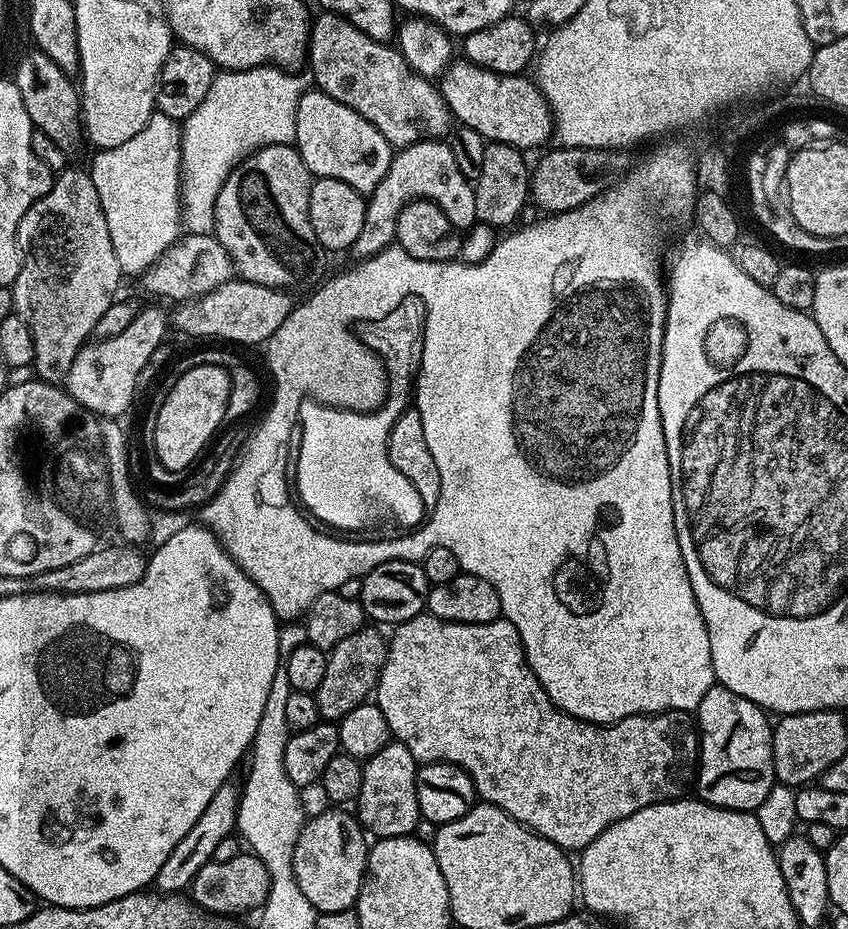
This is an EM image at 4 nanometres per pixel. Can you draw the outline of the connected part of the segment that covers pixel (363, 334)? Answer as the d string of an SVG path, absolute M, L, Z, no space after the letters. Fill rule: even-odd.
M405 293L397 300L400 304L404 304L404 308L396 308L396 316L392 316L392 320L388 320L388 316L384 316L384 320L380 320L380 313L376 312L376 320L364 320L364 324L368 324L368 328L348 328L346 333L352 336L353 340L357 340L360 348L368 348L368 352L376 352L376 356L380 356L380 352L384 352L384 356L380 356L380 368L384 368L384 364L392 364L392 380L380 380L380 405L375 410L380 415L380 432L376 432L376 436L380 436L380 440L372 440L372 428L368 428L368 424L372 424L372 412L353 412L350 408L339 407L332 398L320 397L312 391L302 393L298 417L298 447L294 452L294 492L300 495L299 503L312 516L316 515L315 519L321 525L329 524L329 526L324 526L332 530L340 530L336 528L368 528L379 518L380 512L376 507L379 506L380 500L374 493L344 492L347 490L348 484L360 484L363 480L368 484L376 484L379 480L384 480L384 492L388 495L388 508L392 511L393 518L404 527L401 529L411 530L417 527L426 516L422 498L418 496L418 492L411 482L395 469L394 463L388 457L389 435L395 422L407 409L401 404L401 401L409 399L412 392L412 369L410 370L410 366L406 362L406 354L416 356L420 353L424 313L423 295L419 293Z

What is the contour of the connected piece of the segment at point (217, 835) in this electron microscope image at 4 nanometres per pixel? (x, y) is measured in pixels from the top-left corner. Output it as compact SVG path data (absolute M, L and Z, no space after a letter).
M229 782L218 786L214 798L210 798L206 810L202 810L202 818L198 818L198 822L194 822L194 826L190 826L186 838L182 838L182 842L178 842L178 846L174 846L174 850L170 850L170 858L166 858L166 862L162 862L162 870L158 870L154 881L157 893L180 894L191 885L198 870L202 870L202 866L206 866L213 859L212 855L214 849L218 847L218 842L222 842L222 838L236 832L239 801L240 790L235 783Z

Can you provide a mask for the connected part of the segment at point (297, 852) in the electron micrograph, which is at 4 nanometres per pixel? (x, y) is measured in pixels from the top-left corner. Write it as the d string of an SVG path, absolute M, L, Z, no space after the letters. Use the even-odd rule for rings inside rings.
M328 806L325 809L325 812L318 813L313 820L312 817L305 819L304 828L298 834L298 842L292 851L292 869L298 882L298 890L306 894L310 906L314 906L317 913L347 912L356 907L356 899L364 881L364 872L368 869L370 840L353 813L351 816L348 810L340 806Z

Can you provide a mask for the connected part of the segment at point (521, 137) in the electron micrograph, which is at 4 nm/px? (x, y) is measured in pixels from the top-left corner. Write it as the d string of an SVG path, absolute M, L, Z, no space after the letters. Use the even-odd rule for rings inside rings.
M457 59L451 64L444 75L439 79L438 87L444 100L448 103L448 110L457 125L478 130L485 142L514 146L521 150L528 148L543 149L547 140L551 141L554 136L554 117L552 108L546 102L542 90L536 85L535 79L527 75L503 76L497 72L491 72L485 68L479 68L477 64L471 64L469 60Z

